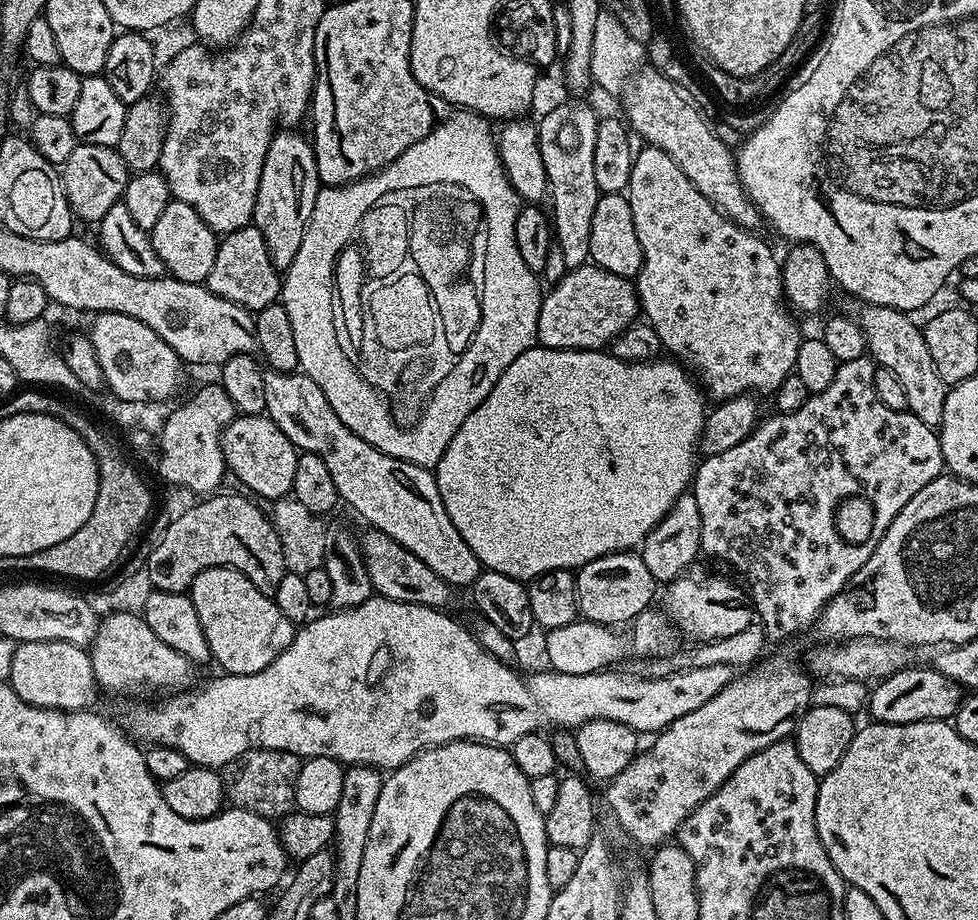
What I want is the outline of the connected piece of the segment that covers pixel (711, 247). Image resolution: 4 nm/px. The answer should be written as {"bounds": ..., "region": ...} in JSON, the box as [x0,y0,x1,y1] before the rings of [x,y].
{"bounds":[626,146,802,402],"region":[[[644,146],[641,149],[641,152],[639,149],[635,153],[632,162],[632,173],[626,195],[630,202],[630,214],[634,214],[634,230],[638,233],[638,242],[642,242],[642,266],[640,267],[640,275],[635,277],[634,283],[638,289],[643,319],[651,324],[652,329],[658,334],[663,351],[671,354],[679,363],[691,369],[701,389],[711,399],[713,396],[713,401],[723,402],[733,400],[735,396],[761,394],[760,392],[775,393],[776,387],[786,377],[793,375],[798,358],[798,346],[802,339],[800,328],[796,325],[795,318],[797,319],[797,317],[790,311],[789,305],[784,299],[784,273],[781,261],[778,256],[776,260],[771,246],[766,241],[759,240],[755,236],[757,234],[755,231],[739,228],[719,208],[713,206],[692,185],[690,178],[686,178],[686,174],[682,174],[682,170],[678,170],[678,166],[674,162],[674,158],[670,158],[670,154],[651,146]]]}

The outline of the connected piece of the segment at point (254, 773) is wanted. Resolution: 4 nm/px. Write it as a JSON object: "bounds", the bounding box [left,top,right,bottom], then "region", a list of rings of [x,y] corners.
{"bounds":[219,748,301,818],"region":[[[255,748],[225,764],[219,773],[227,803],[259,816],[283,818],[296,808],[296,783],[301,757],[269,748]]]}

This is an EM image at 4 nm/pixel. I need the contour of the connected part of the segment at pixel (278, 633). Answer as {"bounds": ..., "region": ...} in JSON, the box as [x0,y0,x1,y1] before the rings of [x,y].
{"bounds":[190,568,294,676],"region":[[[211,568],[202,570],[198,578],[194,578],[190,589],[190,597],[194,608],[198,612],[198,619],[202,624],[202,631],[206,636],[206,642],[210,642],[212,660],[220,663],[225,673],[230,676],[245,676],[246,674],[258,674],[258,670],[266,670],[286,646],[290,646],[294,635],[294,625],[288,621],[286,614],[278,610],[273,597],[262,594],[250,578],[246,578],[238,570],[233,568]]]}

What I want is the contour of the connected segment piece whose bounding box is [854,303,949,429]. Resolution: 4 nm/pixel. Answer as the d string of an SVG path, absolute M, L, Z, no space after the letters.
M861 303L860 309L854 313L856 325L866 334L868 343L867 355L871 356L881 368L894 370L898 374L898 382L902 382L902 387L906 390L906 402L908 411L914 414L914 418L922 418L926 426L939 429L942 422L942 414L946 410L946 394L949 385L938 374L938 366L934 366L934 358L930 358L930 346L926 346L923 327L915 324L913 317L906 312L899 312L890 306L878 306L877 304Z

